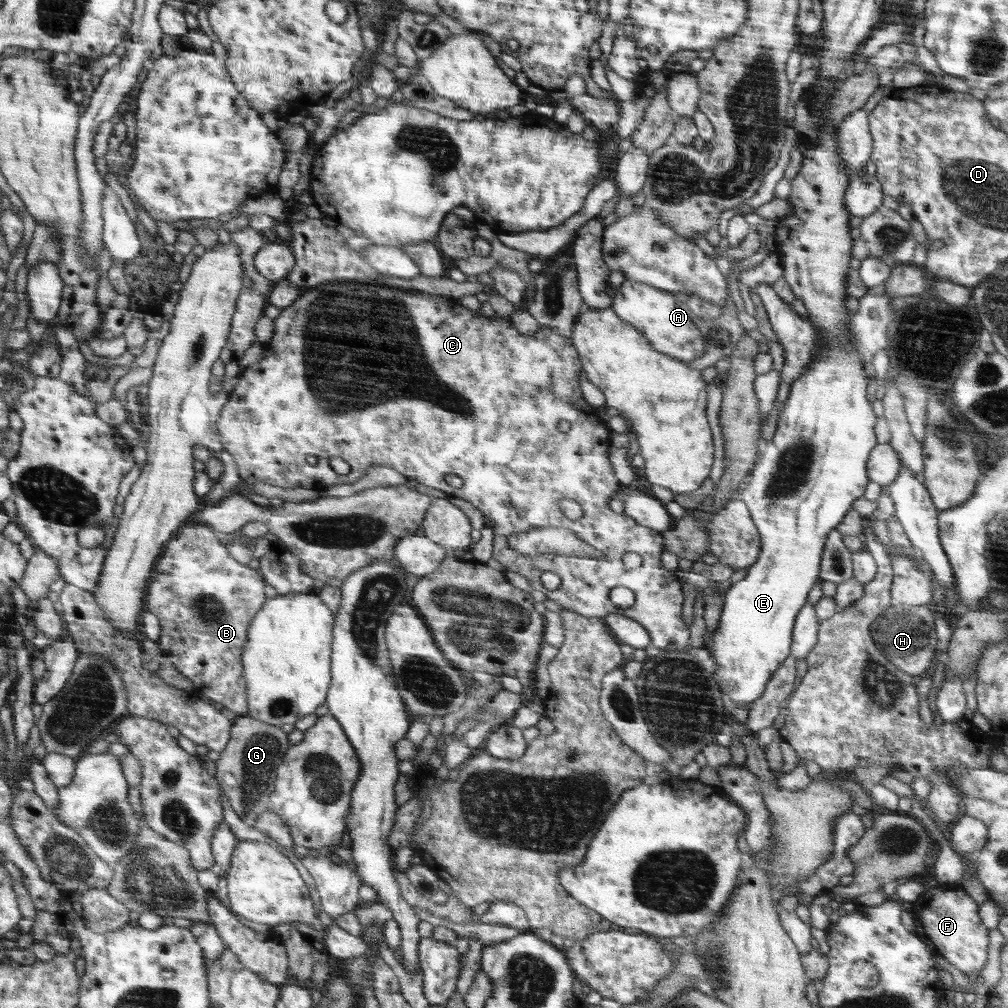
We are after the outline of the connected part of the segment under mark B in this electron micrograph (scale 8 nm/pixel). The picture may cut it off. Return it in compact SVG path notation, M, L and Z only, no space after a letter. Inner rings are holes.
M188 524L168 542L150 578L145 606L156 615L162 630L157 643L161 656L166 656L179 672L189 678L195 692L201 691L219 708L226 707L237 716L247 714L249 704L244 678L243 651L247 644L248 626L267 602L264 598L264 580L258 570L233 560L227 548L208 526Z

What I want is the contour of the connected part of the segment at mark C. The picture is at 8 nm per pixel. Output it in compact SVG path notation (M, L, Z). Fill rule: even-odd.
M334 282L328 284L321 283L318 288L314 287L310 291L301 294L290 306L281 309L280 314L274 320L274 332L268 342L261 343L264 356L256 364L241 370L236 386L228 393L227 406L223 412L217 426L222 436L223 450L229 452L238 466L241 481L250 484L264 483L278 486L284 489L305 488L318 492L328 487L340 486L342 484L354 484L362 476L366 476L368 468L374 464L388 465L396 472L404 474L408 479L414 479L417 483L432 487L446 493L448 496L456 496L470 502L476 507L484 517L494 521L494 550L492 558L503 565L505 570L510 570L521 574L526 580L530 581L533 590L540 591L545 597L560 604L562 609L579 613L586 617L606 617L607 615L618 614L632 618L640 622L644 629L651 635L650 651L654 652L657 648L661 649L684 649L692 648L691 629L688 620L684 620L684 583L680 582L680 571L666 570L662 566L662 554L668 552L664 548L663 532L648 529L644 525L638 524L630 516L623 513L616 513L610 510L610 500L616 495L619 482L614 476L614 469L608 458L609 448L616 448L613 438L616 432L602 422L601 410L592 407L582 397L580 389L580 372L583 370L582 360L578 350L574 347L571 340L554 329L541 327L534 334L520 333L511 321L509 316L494 315L486 318L478 311L464 308L459 303L459 299L447 296L436 296L433 294L421 293L412 290L400 290L400 288L386 288L380 284L360 284L360 282ZM340 456L350 464L350 472L346 476L336 474L330 467L330 458ZM448 474L456 474L463 481L462 488L452 488L445 481ZM563 499L576 501L584 511L584 516L580 520L569 520L560 510L560 502ZM544 527L563 527L573 530L578 539L585 544L592 546L600 552L596 558L556 558L556 556L526 556L512 549L508 544L508 537L520 535L532 529ZM627 552L636 552L642 557L642 564L638 568L629 569L624 566L622 558ZM544 572L555 572L560 576L561 584L556 590L548 590L542 585L540 576ZM616 586L625 586L634 591L635 601L630 608L616 608L610 602L609 594Z

